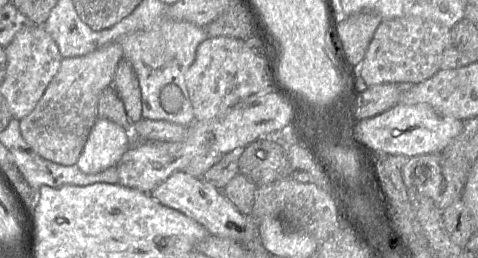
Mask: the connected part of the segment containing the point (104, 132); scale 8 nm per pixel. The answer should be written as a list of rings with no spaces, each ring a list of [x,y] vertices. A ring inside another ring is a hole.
[[[97,118],[76,165],[85,174],[96,174],[116,166],[130,147],[130,128]]]

